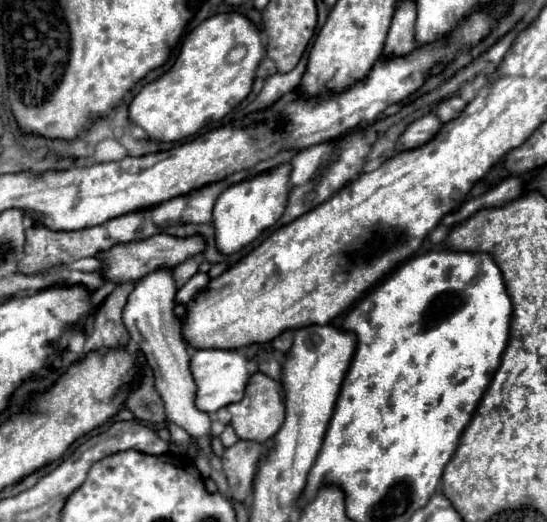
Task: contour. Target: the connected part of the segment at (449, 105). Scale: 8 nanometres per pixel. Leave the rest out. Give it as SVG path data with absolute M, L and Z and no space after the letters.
M461 97L445 99L445 101L441 101L439 107L437 107L437 117L439 117L443 123L447 123L447 121L455 119L455 115L459 115L459 111L463 111L465 105L467 105L467 103L465 103Z

